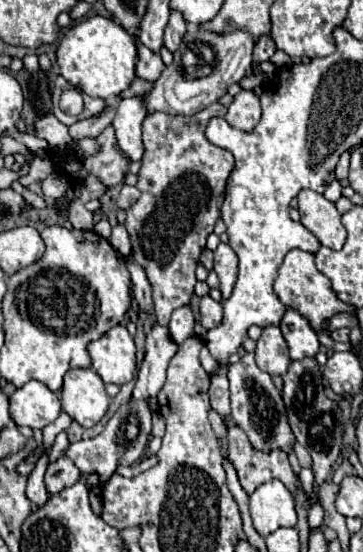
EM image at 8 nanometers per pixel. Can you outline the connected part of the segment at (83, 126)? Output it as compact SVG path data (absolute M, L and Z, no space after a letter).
M107 107L103 109L99 115L95 117L89 117L89 119L81 119L77 123L73 123L69 127L69 135L79 141L79 139L85 139L85 137L97 137L107 125L113 123L113 117L115 117L115 109L113 107Z

